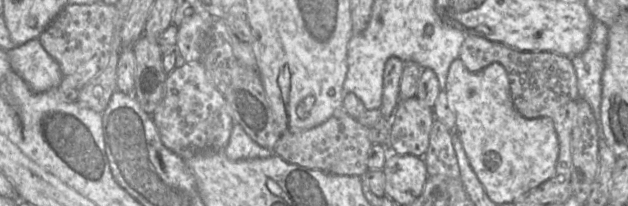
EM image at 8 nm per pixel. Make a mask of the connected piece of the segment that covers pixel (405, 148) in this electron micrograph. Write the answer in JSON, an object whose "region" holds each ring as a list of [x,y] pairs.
{"region":[[[416,97],[400,100],[390,121],[389,149],[398,155],[423,157],[429,145],[434,119],[433,109],[421,104]]]}

